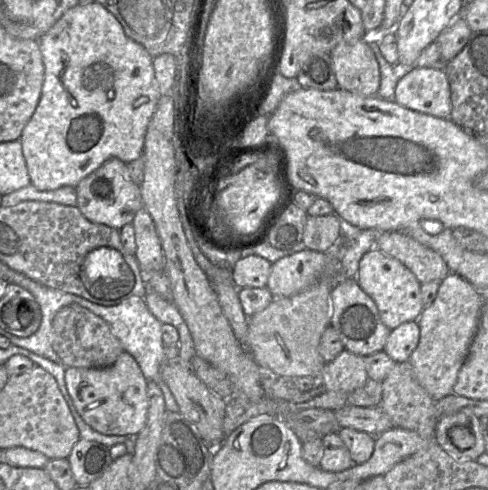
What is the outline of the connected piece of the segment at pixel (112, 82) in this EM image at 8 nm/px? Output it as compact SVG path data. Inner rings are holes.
M94 1L68 10L38 40L44 80L38 105L20 136L30 184L41 191L76 187L105 161L118 158L130 163L144 150L148 125L161 98L153 57L130 39L121 24L103 5Z

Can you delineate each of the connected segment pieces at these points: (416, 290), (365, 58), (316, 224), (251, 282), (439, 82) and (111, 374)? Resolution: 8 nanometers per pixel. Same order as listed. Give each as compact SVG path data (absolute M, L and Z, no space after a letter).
M373 247L361 257L356 281L376 303L382 322L390 330L404 322L418 321L424 309L420 290L421 283L397 259L384 254L377 247Z
M366 39L340 42L330 51L330 56L338 88L362 96L377 95L379 65Z
M335 213L308 215L302 241L307 249L325 252L342 238L343 225L343 221Z
M259 255L240 258L231 270L234 285L240 288L262 288L267 286L272 263Z
M418 66L401 69L393 99L408 109L450 119L450 87L444 70Z
M122 352L116 362L107 368L65 368L65 384L74 406L81 418L95 431L104 435L120 435L135 437L144 427L148 413L147 380L145 379L138 363L127 352Z

